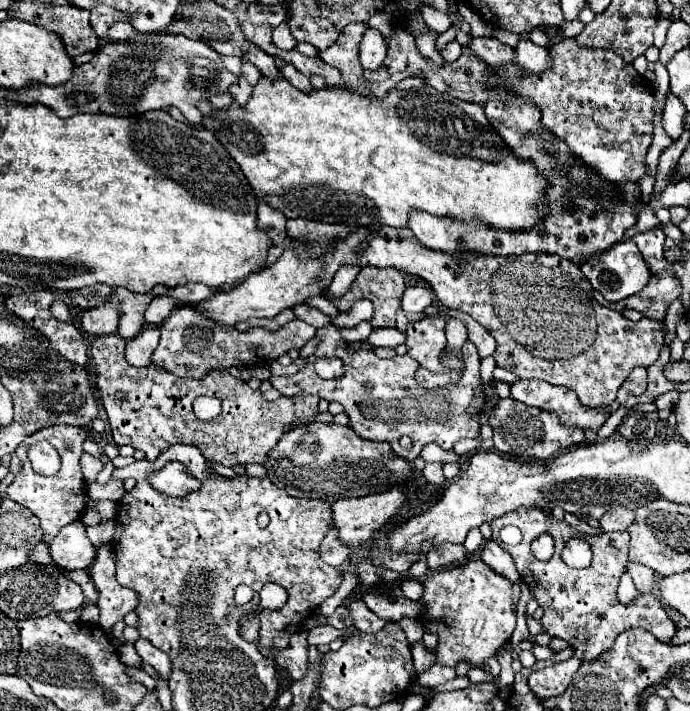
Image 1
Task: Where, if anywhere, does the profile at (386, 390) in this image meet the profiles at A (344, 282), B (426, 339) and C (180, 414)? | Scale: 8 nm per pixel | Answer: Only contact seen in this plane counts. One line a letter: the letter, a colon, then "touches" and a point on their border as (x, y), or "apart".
A: apart
B: touches (425, 387)
C: touches (302, 392)

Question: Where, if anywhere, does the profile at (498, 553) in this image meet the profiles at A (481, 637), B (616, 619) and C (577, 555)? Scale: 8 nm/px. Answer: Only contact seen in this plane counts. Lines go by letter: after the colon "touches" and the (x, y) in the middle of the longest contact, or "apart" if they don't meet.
A: touches (494, 570)
B: touches (510, 556)
C: apart

